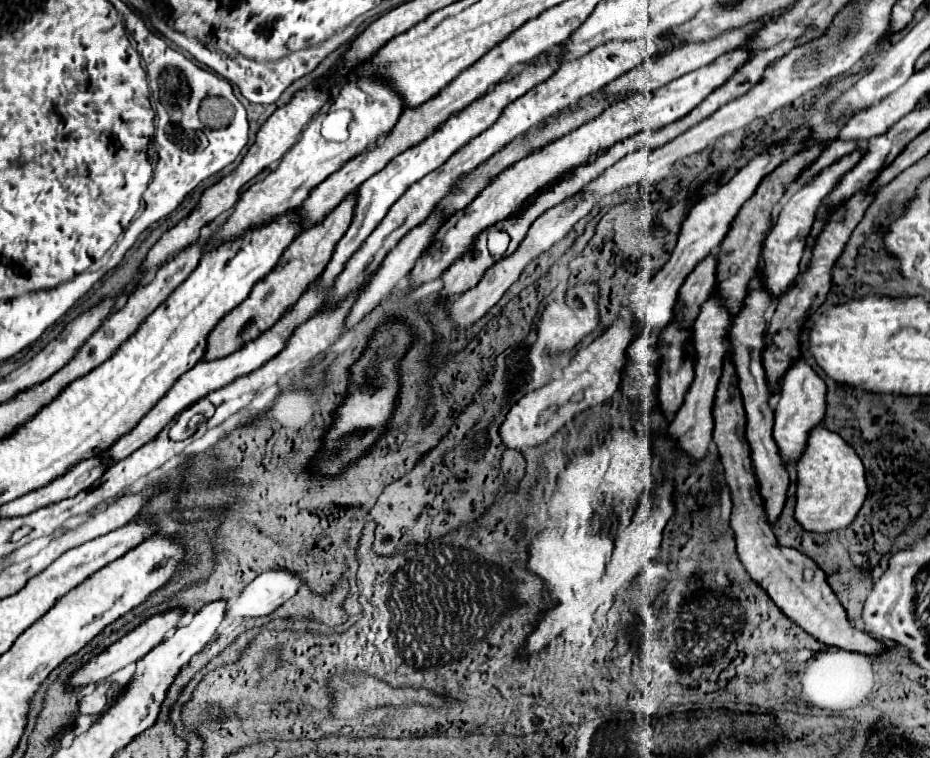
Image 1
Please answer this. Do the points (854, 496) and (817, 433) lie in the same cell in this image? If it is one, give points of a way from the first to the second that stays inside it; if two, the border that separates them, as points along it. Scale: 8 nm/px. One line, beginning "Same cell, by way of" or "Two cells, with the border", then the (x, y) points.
Same cell, by way of (849, 481), (827, 450)

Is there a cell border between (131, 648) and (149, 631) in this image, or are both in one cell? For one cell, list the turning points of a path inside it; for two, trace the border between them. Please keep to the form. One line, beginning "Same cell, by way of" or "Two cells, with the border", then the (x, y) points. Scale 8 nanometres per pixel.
Same cell, by way of (140, 637)

